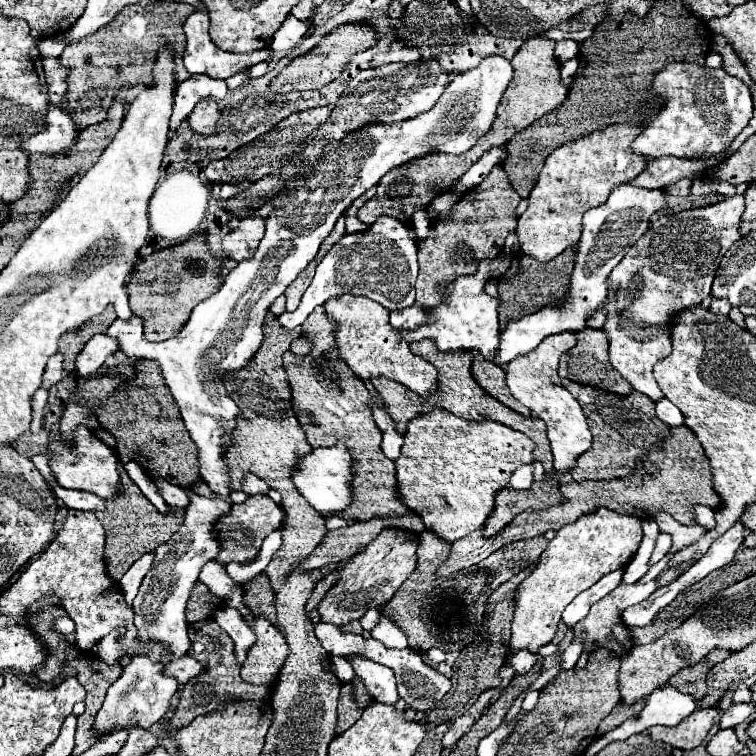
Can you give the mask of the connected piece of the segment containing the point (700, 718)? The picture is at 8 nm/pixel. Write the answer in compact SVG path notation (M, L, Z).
M714 707L696 709L684 721L680 721L680 725L676 725L676 727L652 727L652 729L648 729L648 735L656 741L664 741L664 743L678 747L678 749L694 749L708 735L716 715L718 715L718 709L714 709Z

